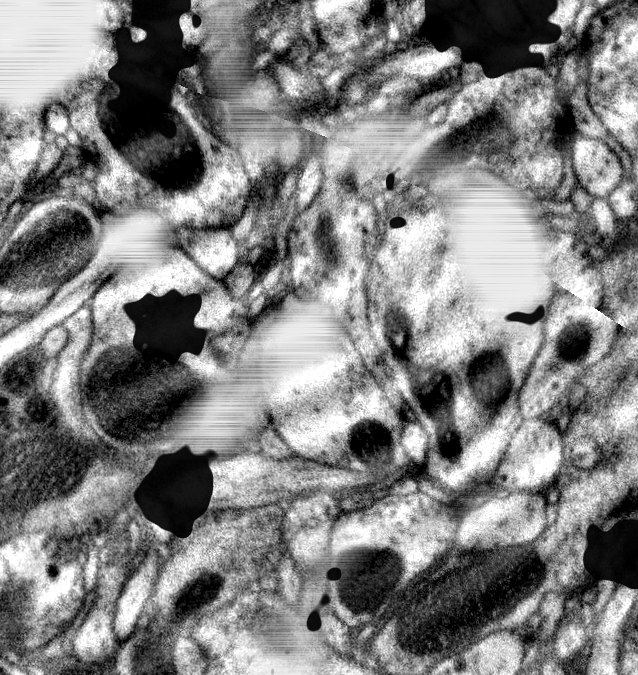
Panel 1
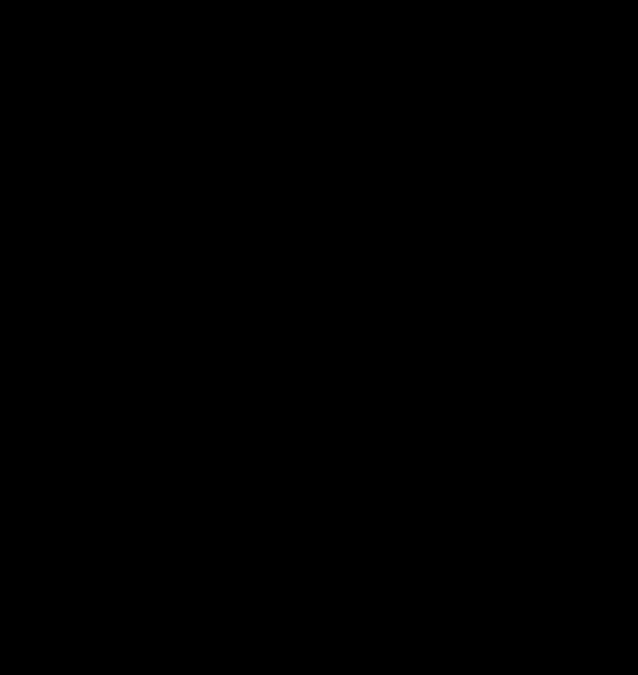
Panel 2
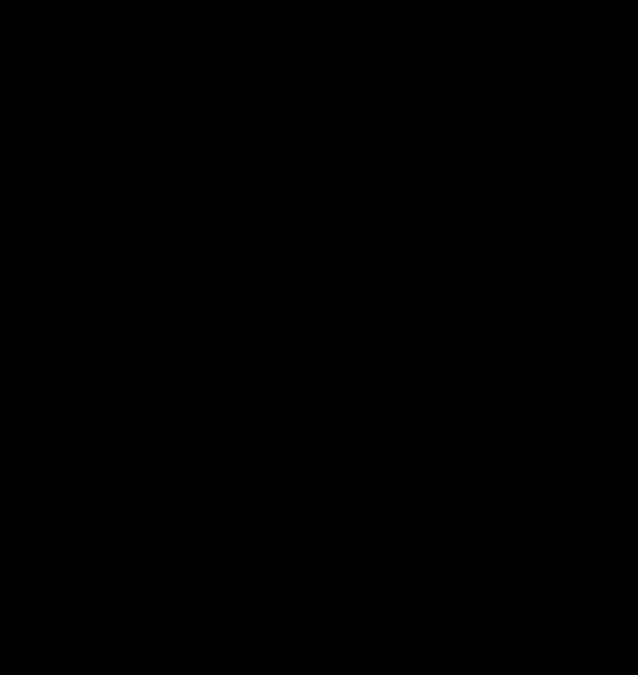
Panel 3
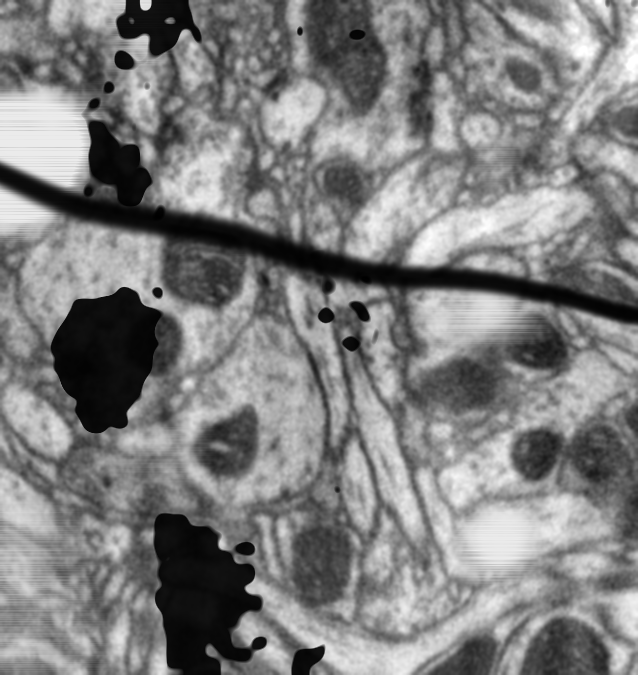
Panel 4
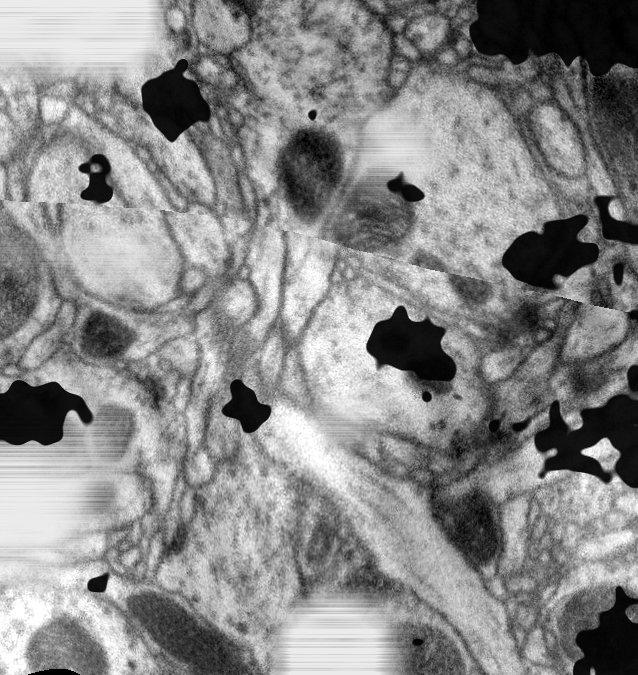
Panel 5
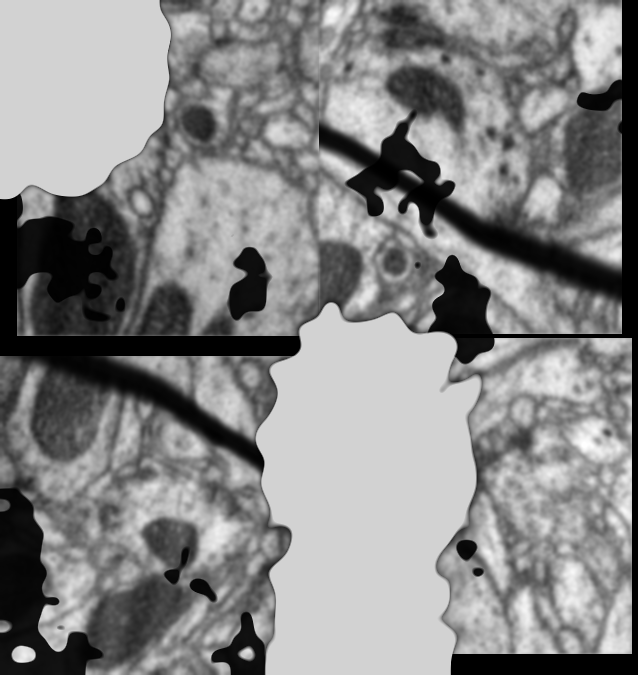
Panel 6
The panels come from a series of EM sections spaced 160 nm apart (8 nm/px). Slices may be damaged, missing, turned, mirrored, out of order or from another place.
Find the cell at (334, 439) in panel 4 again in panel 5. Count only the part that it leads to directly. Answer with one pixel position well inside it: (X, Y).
(313, 74)

